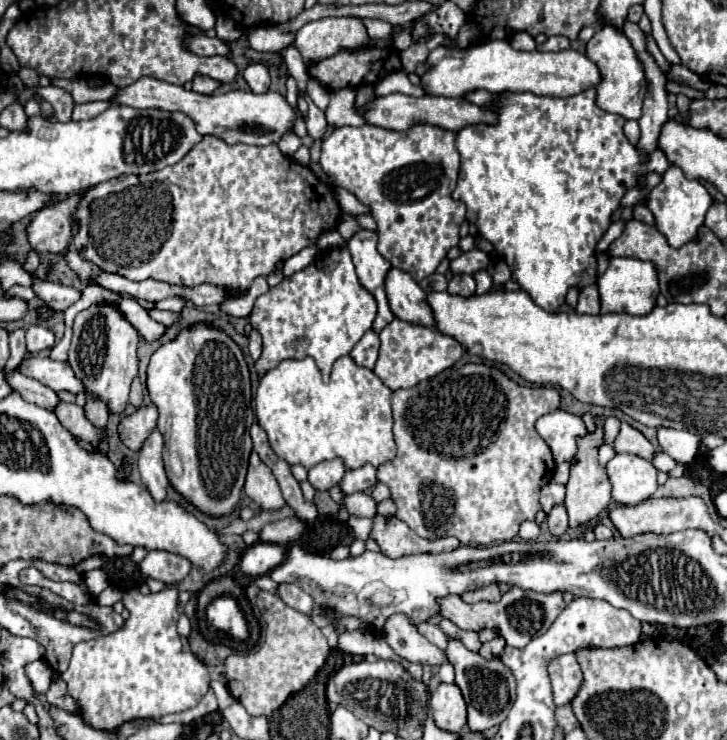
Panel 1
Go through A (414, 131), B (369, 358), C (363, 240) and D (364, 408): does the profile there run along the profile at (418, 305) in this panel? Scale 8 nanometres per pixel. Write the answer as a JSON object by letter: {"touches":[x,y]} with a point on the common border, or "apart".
{"A":{"touches":[407,273]},"B":"apart","C":{"touches":[386,293]},"D":"apart"}

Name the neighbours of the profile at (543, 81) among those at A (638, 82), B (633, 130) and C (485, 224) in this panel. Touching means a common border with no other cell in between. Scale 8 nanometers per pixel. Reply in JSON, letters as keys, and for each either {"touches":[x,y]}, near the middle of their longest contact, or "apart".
{"A":{"touches":[595,65]},"B":"apart","C":{"touches":[545,94]}}

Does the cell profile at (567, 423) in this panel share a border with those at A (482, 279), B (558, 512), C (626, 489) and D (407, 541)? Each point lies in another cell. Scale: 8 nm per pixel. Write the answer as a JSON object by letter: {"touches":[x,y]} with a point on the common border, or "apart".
{"A":"apart","B":"apart","C":"apart","D":"apart"}

